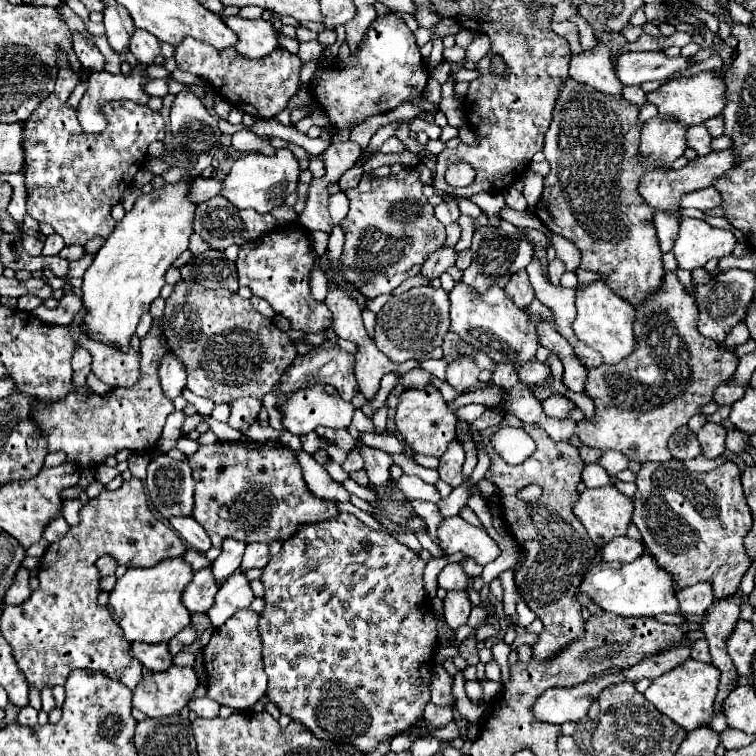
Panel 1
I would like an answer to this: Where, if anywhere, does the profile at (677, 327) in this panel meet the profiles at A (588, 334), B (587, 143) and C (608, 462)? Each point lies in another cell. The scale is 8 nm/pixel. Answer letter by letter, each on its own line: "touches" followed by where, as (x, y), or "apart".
A: touches (634, 341)
B: touches (651, 290)
C: touches (619, 451)

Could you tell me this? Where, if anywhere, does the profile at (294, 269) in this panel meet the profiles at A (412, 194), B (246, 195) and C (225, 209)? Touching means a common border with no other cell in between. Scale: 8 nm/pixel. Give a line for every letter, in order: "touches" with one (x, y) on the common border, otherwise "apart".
A: apart
B: apart
C: touches (267, 230)

